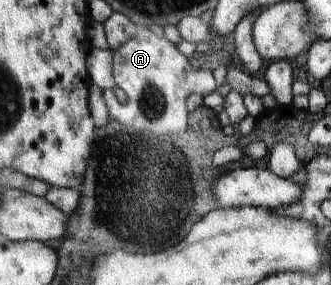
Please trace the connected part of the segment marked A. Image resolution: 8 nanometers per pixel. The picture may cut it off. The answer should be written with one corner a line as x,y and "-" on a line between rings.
139,27
134,38
114,51
113,75
116,89
103,91
103,97
109,110
111,119
123,124
125,127
133,127
137,131
149,129
153,133
173,135
184,132
188,128
187,97
189,95
211,95
217,89
211,70
203,70
189,63
188,59
179,52
167,38
157,37
149,28

